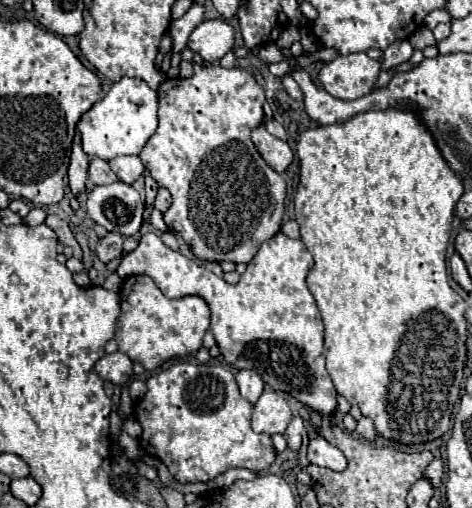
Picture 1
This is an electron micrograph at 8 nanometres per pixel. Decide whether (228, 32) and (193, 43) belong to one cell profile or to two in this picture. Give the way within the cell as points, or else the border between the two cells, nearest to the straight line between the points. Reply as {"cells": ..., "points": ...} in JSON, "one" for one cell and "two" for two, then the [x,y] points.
{"cells":"one","points":[[211,46]]}

